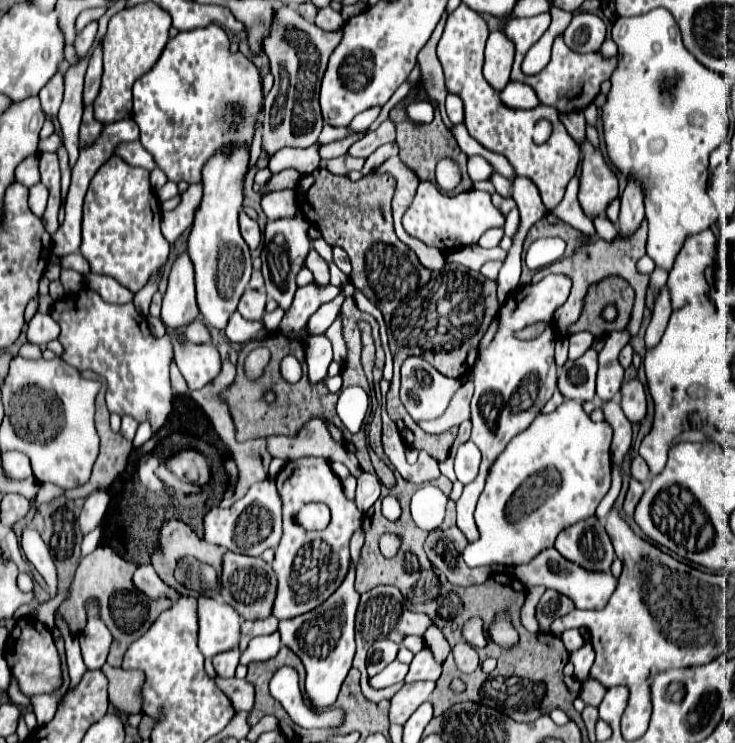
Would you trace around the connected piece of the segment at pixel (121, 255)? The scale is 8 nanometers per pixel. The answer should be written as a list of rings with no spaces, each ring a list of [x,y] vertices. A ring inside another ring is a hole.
[[[112,156],[98,168],[86,192],[80,254],[90,262],[92,272],[112,276],[120,282],[130,282],[130,290],[136,294],[164,266],[168,258],[170,244],[160,232],[160,220],[162,220],[162,210],[150,186],[150,172],[144,168],[132,168],[120,156]]]

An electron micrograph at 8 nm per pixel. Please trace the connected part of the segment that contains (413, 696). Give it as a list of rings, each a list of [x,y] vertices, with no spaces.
[[[410,682],[404,684],[390,698],[390,724],[406,724],[410,714],[430,698],[434,682]]]

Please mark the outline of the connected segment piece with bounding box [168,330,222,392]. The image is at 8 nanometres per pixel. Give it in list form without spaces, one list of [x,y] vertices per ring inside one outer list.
[[[168,330],[174,346],[174,360],[188,384],[188,392],[212,382],[222,366],[220,354],[212,344],[190,344],[180,338],[180,332]]]

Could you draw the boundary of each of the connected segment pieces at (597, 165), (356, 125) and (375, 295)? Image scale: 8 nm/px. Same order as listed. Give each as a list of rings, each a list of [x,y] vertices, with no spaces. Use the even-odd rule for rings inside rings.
[[[584,140],[580,144],[582,152],[582,174],[578,202],[588,218],[596,218],[606,212],[608,204],[618,196],[618,178],[600,154],[600,150]]]
[[[370,108],[370,110],[360,112],[360,114],[348,124],[348,130],[352,130],[352,132],[362,132],[362,130],[366,130],[366,128],[378,118],[378,114],[380,114],[380,108]]]
[[[316,170],[310,176],[302,178],[302,186],[308,188],[306,190],[308,206],[304,206],[306,218],[320,228],[322,238],[330,246],[340,246],[342,250],[346,250],[352,264],[350,280],[382,312],[388,328],[390,350],[394,356],[394,370],[400,370],[402,362],[408,356],[426,356],[430,364],[442,364],[444,376],[462,378],[474,366],[478,356],[478,344],[498,312],[498,298],[496,298],[498,284],[494,280],[484,278],[480,272],[472,272],[460,264],[446,264],[438,272],[432,272],[420,264],[416,254],[394,234],[390,200],[396,182],[390,174],[372,172],[360,178],[358,182],[348,182],[348,178],[334,176],[328,170]]]

